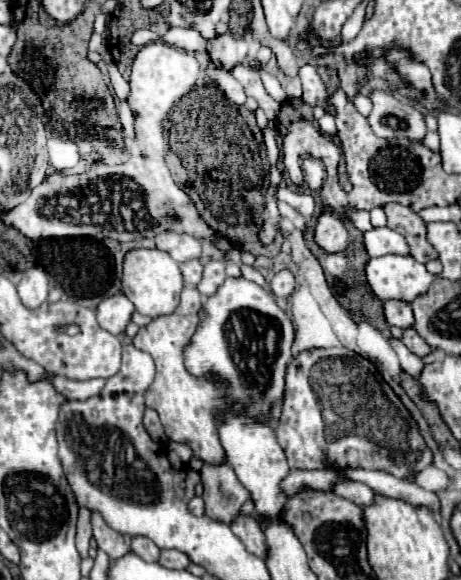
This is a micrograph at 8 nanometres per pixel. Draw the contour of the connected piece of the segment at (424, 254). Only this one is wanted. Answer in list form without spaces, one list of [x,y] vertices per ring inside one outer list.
[[[389,204],[383,208],[387,214],[387,226],[395,232],[399,232],[411,248],[411,256],[417,262],[427,262],[437,258],[437,252],[433,250],[433,246],[429,246],[427,238],[425,238],[425,222],[407,206],[401,204]]]

